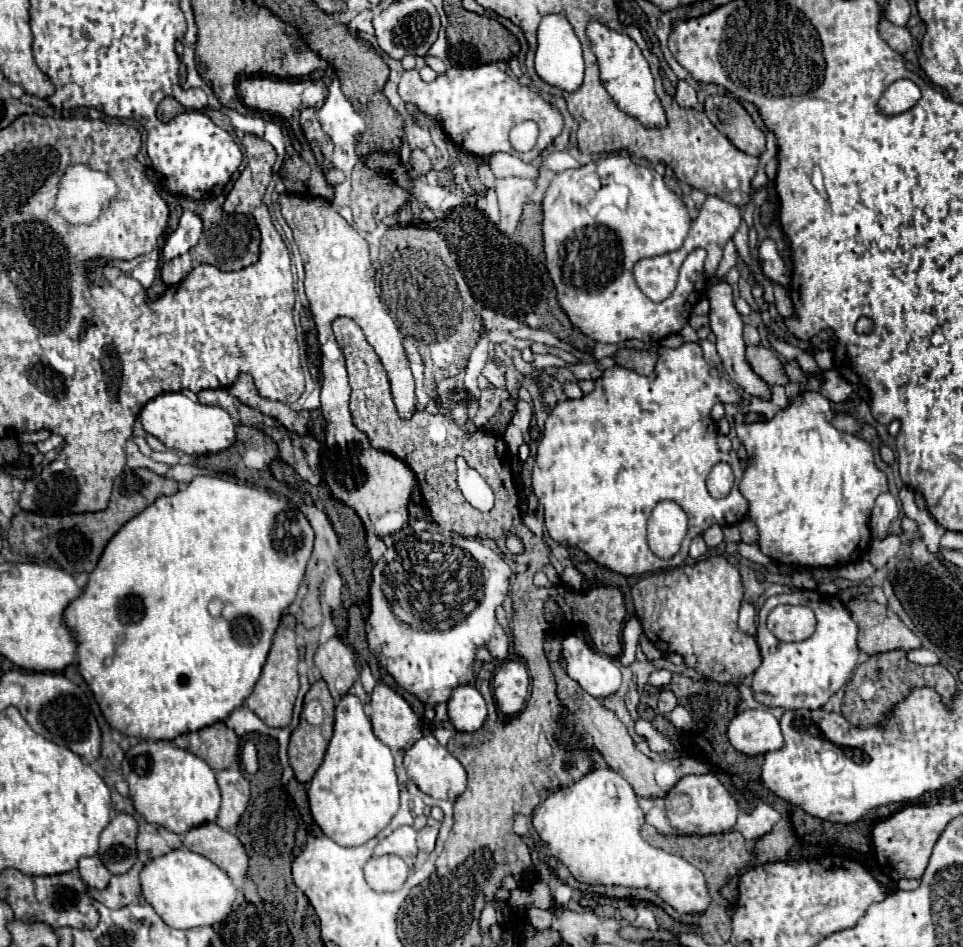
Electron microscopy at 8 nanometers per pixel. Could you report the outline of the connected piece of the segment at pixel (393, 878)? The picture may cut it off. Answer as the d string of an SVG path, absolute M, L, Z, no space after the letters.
M396 855L372 857L364 865L366 883L378 893L402 889L402 885L406 883L406 875L408 875L408 865L404 863L404 859Z

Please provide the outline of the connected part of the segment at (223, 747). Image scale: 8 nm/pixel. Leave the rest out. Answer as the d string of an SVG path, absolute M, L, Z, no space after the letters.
M216 723L196 733L186 733L174 743L204 759L214 771L228 769L232 763L238 761L240 739L226 723Z

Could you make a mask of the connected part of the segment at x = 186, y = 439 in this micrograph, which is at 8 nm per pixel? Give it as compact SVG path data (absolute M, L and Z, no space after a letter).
M160 393L152 397L140 411L140 421L146 433L160 439L168 449L180 449L188 455L206 455L228 449L236 437L236 425L230 415L216 405L202 405L188 399L184 393Z

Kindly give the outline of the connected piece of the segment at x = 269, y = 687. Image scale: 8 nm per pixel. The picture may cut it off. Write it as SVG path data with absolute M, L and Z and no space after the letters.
M284 613L276 629L268 659L262 667L262 675L256 681L252 695L246 699L246 705L268 725L268 727L286 727L292 719L292 707L298 695L298 647L296 647L296 619L290 613Z

